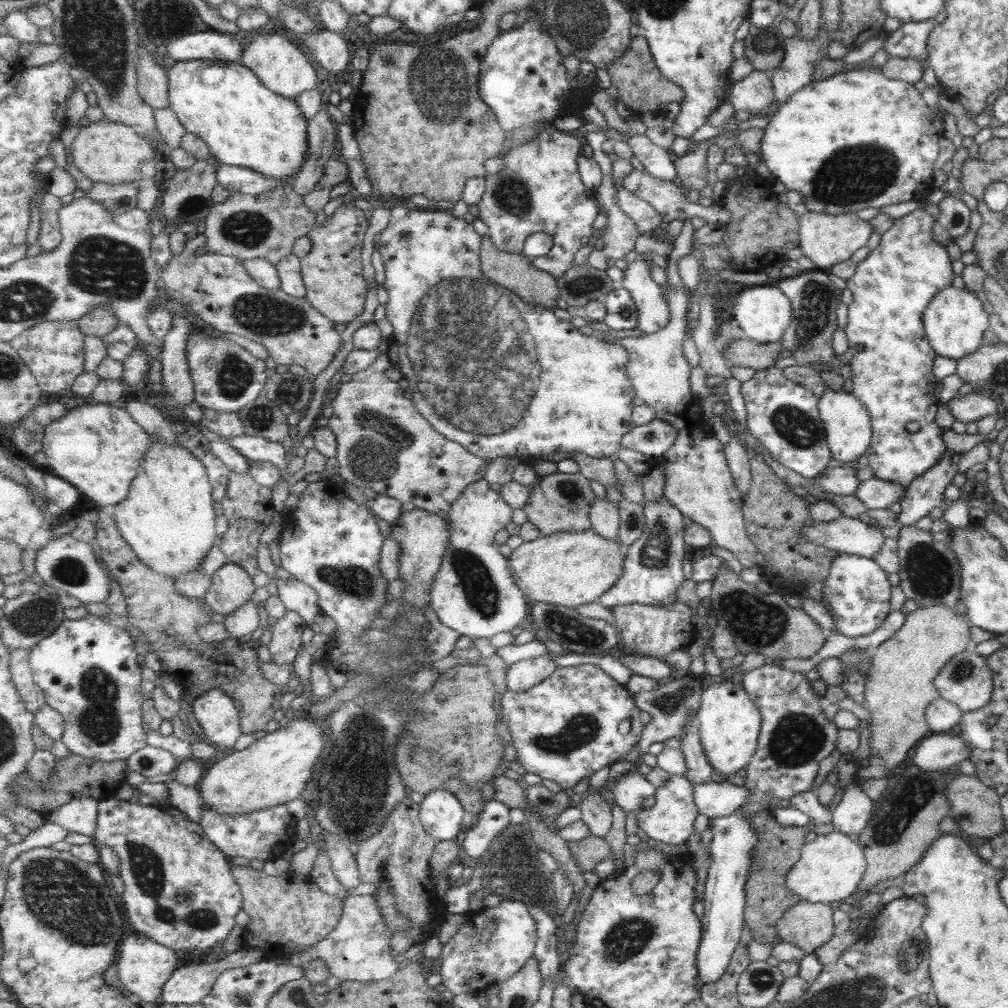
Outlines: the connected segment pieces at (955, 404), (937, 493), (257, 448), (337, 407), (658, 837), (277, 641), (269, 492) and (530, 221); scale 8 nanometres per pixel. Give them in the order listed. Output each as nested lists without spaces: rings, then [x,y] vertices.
[[[972,392],[964,396],[956,395],[947,402],[947,409],[953,415],[954,421],[976,422],[986,415],[998,413],[999,400],[996,396],[987,396]]]
[[[945,450],[939,458],[939,464],[915,477],[904,489],[904,495],[900,504],[900,512],[897,518],[899,528],[913,526],[921,518],[928,516],[929,512],[943,505],[943,490],[950,484],[951,476],[957,472],[958,454],[953,450]]]
[[[243,436],[235,438],[221,438],[235,447],[239,453],[243,454],[250,461],[271,462],[281,470],[281,480],[288,478],[287,462],[285,462],[285,453],[287,453],[287,444],[267,440],[263,437]]]
[[[388,355],[379,356],[370,366],[353,374],[350,382],[338,384],[334,392],[333,415],[328,427],[338,440],[339,474],[359,488],[372,488],[378,494],[391,496],[401,502],[411,502],[415,507],[438,514],[443,520],[449,519],[453,503],[471,483],[485,479],[489,460],[467,451],[458,442],[437,432],[433,425],[418,412],[415,404],[399,387],[399,382],[387,378],[386,370],[392,366]]]
[[[674,774],[663,785],[658,788],[654,798],[655,804],[651,808],[641,809],[635,813],[638,826],[645,832],[650,838],[650,841],[664,842],[667,844],[685,844],[691,838],[691,835],[695,832],[695,818],[699,816],[698,806],[694,801],[694,783],[692,783],[687,777],[683,777],[680,774]]]
[[[288,610],[282,619],[271,621],[272,636],[267,646],[271,662],[275,665],[295,663],[305,626],[304,618],[292,610]]]
[[[230,471],[230,486],[221,504],[228,520],[228,530],[220,542],[221,550],[227,555],[228,562],[242,566],[250,573],[257,587],[266,587],[272,580],[264,570],[259,568],[258,548],[263,532],[273,524],[275,518],[273,490],[271,487],[259,484],[249,472],[239,474]]]
[[[554,125],[549,126],[549,128],[543,129],[540,133],[537,133],[538,137],[533,141],[529,141],[527,143],[523,143],[522,145],[517,145],[517,148],[512,148],[509,152],[507,152],[507,156],[501,157],[504,162],[504,167],[501,169],[499,173],[494,173],[492,175],[488,174],[486,176],[486,192],[481,199],[481,203],[477,205],[478,207],[478,218],[486,224],[489,228],[487,234],[494,240],[495,246],[502,250],[503,252],[523,252],[523,246],[525,246],[525,240],[531,236],[531,234],[535,234],[535,232],[545,232],[552,236],[553,246],[550,251],[543,255],[540,259],[535,258],[534,265],[539,270],[544,270],[545,272],[550,272],[556,279],[561,278],[574,264],[574,258],[577,254],[577,251],[582,250],[584,246],[587,246],[587,242],[589,242],[589,238],[591,236],[596,235],[597,233],[593,230],[593,222],[597,220],[597,216],[599,216],[599,206],[595,204],[595,201],[598,200],[597,193],[595,190],[587,189],[585,183],[582,181],[581,173],[579,172],[579,155],[581,152],[581,143],[580,138],[576,138],[575,136],[571,136],[569,131],[563,131],[561,129],[557,129]]]

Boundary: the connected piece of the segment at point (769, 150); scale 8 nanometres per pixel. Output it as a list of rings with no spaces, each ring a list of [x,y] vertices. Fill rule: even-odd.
[[[849,68],[841,73],[835,73],[825,80],[813,81],[801,90],[794,92],[783,104],[777,107],[777,111],[768,116],[768,123],[762,128],[762,137],[759,143],[759,154],[767,170],[788,191],[798,192],[802,196],[803,204],[808,211],[820,212],[827,215],[854,214],[861,208],[879,208],[914,200],[920,202],[927,198],[934,186],[932,184],[931,168],[937,158],[937,140],[943,136],[941,117],[936,116],[921,99],[920,91],[917,91],[911,83],[887,78],[879,68]]]

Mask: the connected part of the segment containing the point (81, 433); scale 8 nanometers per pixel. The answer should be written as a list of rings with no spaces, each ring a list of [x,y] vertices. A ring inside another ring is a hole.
[[[83,404],[69,411],[68,414],[51,423],[46,429],[43,452],[47,456],[49,467],[61,478],[74,484],[83,494],[97,504],[97,507],[112,508],[122,503],[129,495],[134,478],[139,474],[143,459],[151,447],[149,434],[124,408],[115,408],[109,404]]]

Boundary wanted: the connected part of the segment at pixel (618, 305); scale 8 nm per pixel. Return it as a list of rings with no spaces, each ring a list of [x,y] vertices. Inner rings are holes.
[[[618,285],[606,299],[604,324],[613,330],[633,330],[638,328],[639,313],[634,297],[627,288]]]

